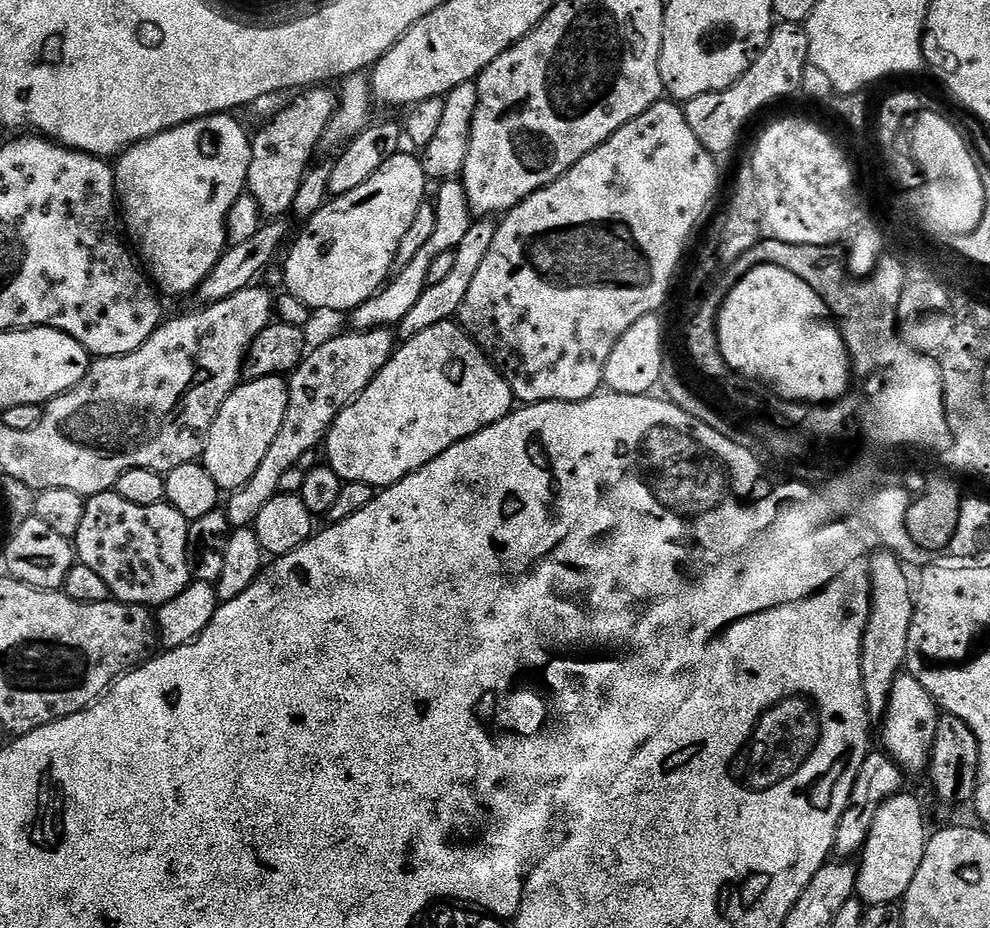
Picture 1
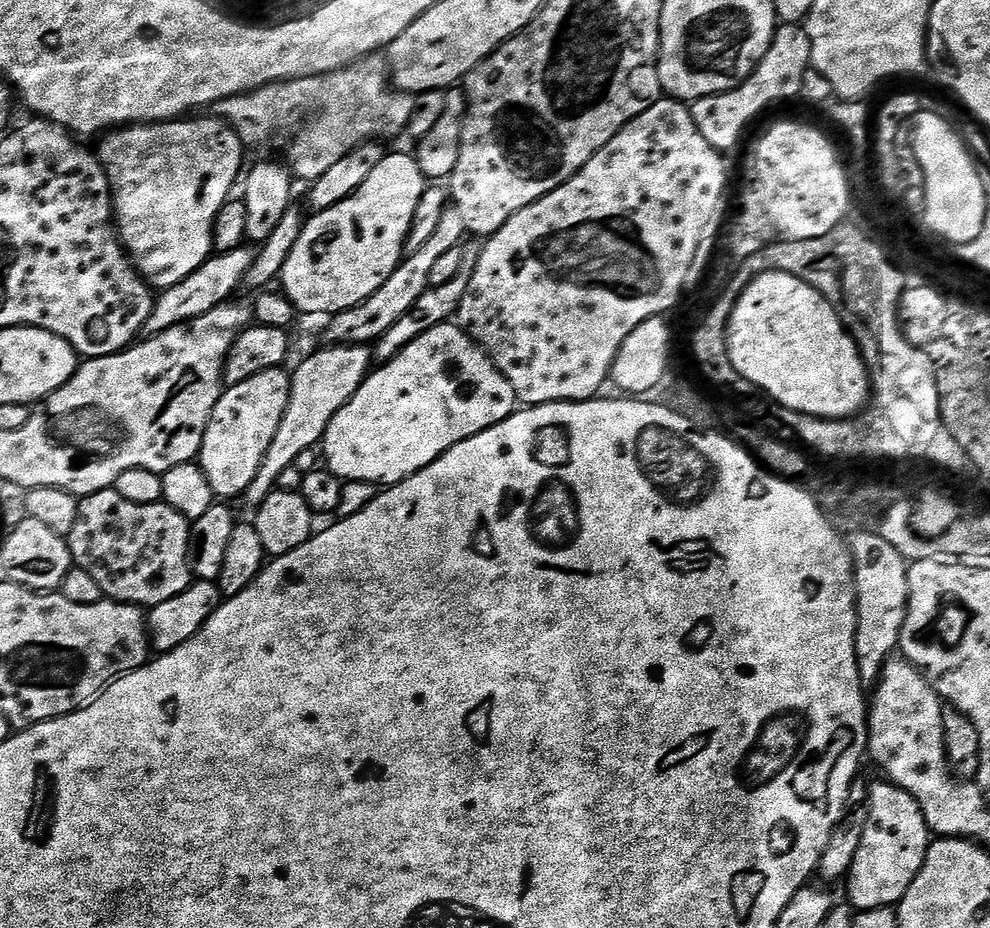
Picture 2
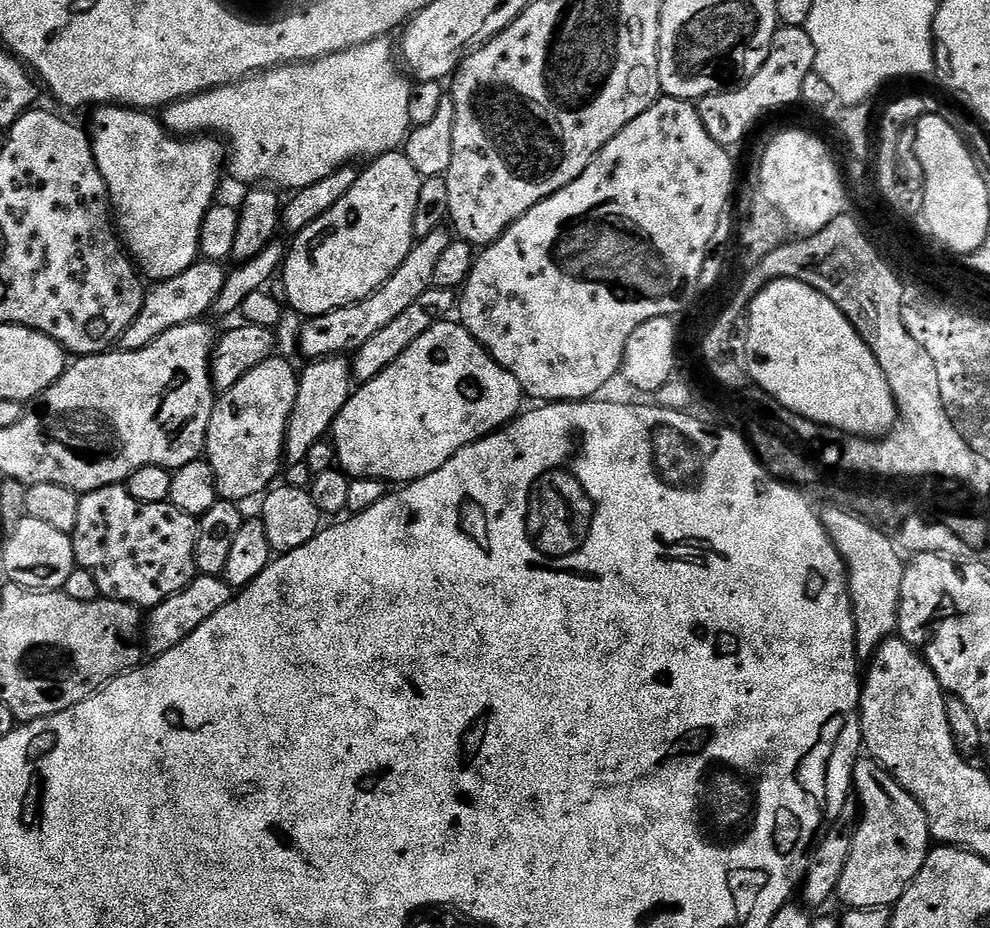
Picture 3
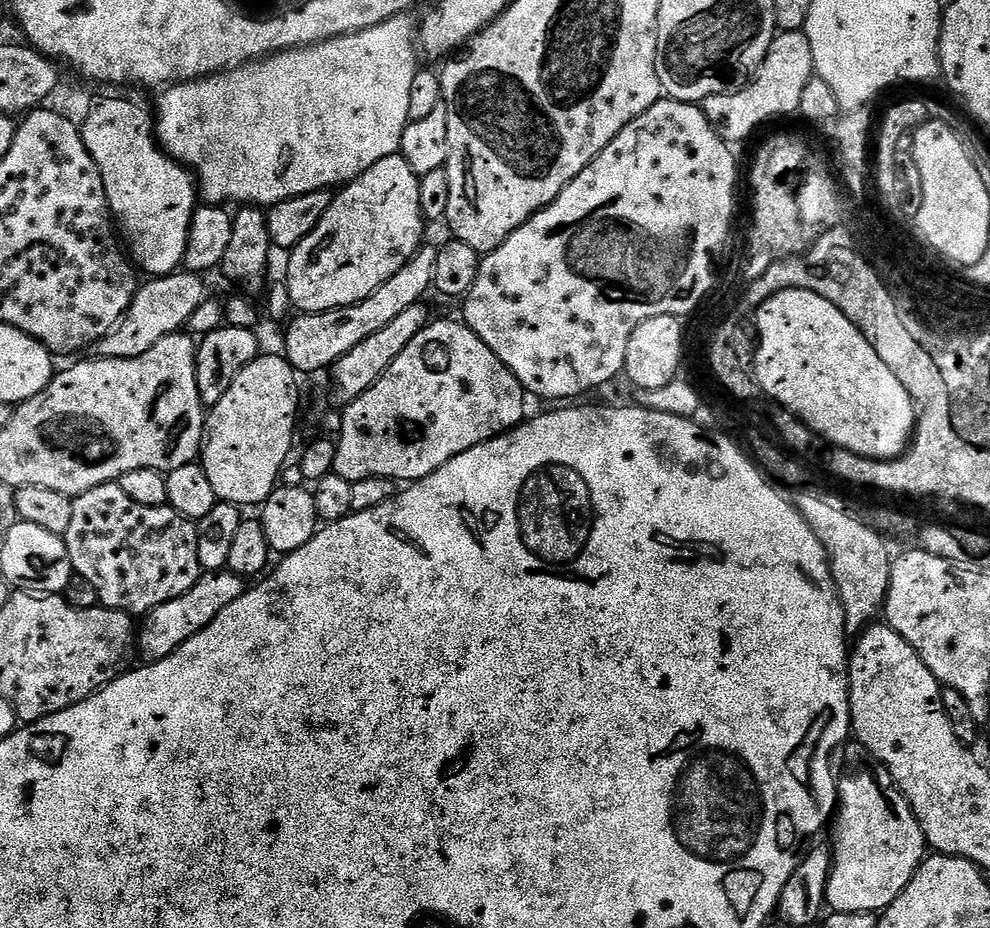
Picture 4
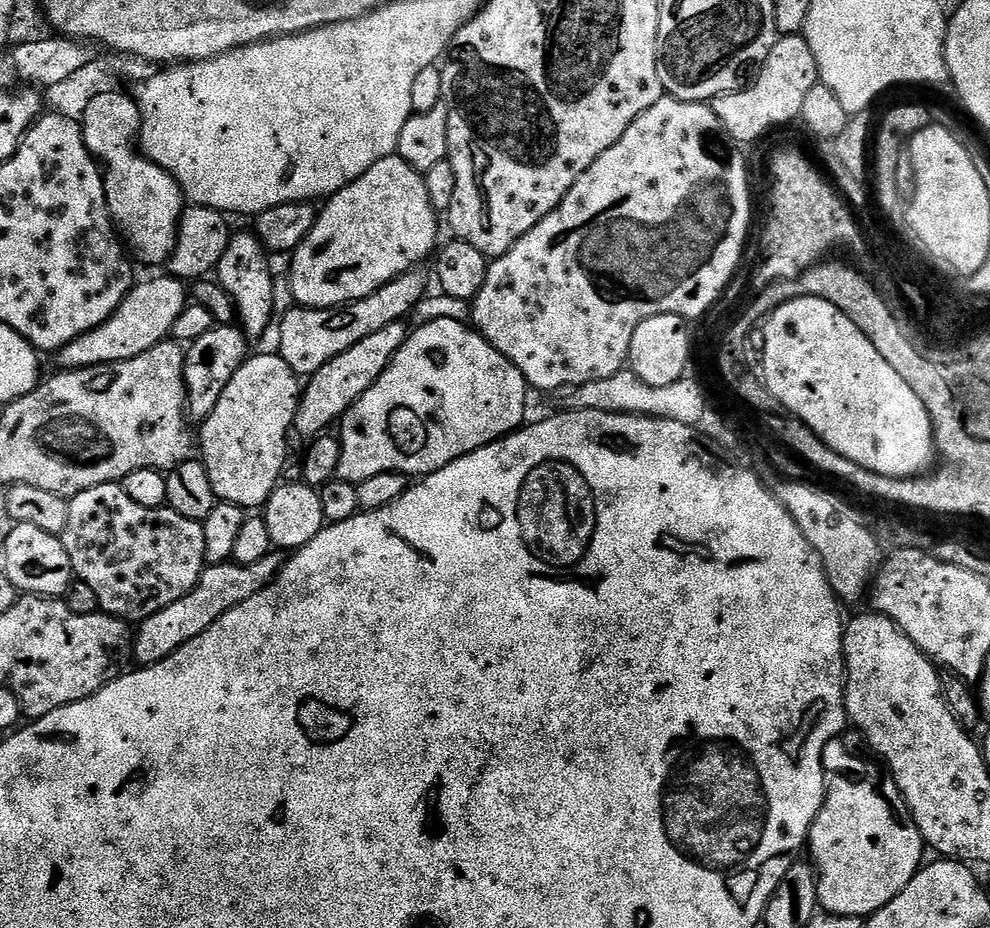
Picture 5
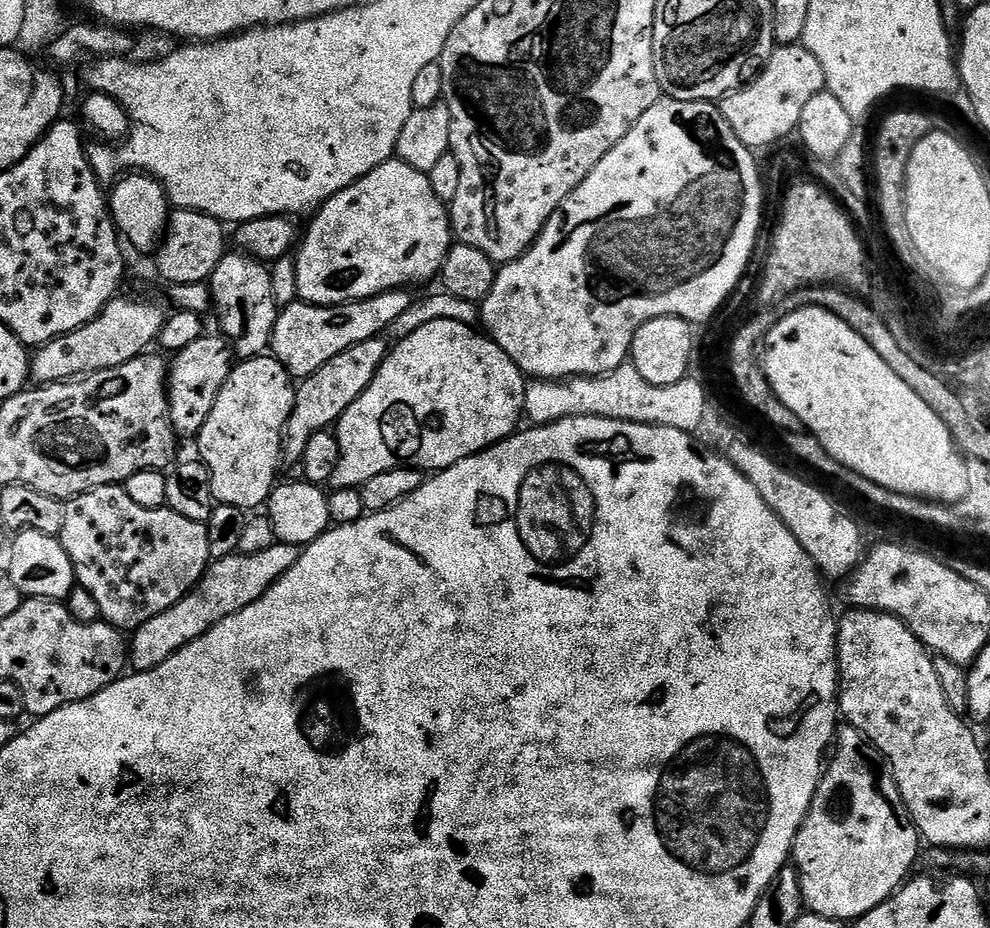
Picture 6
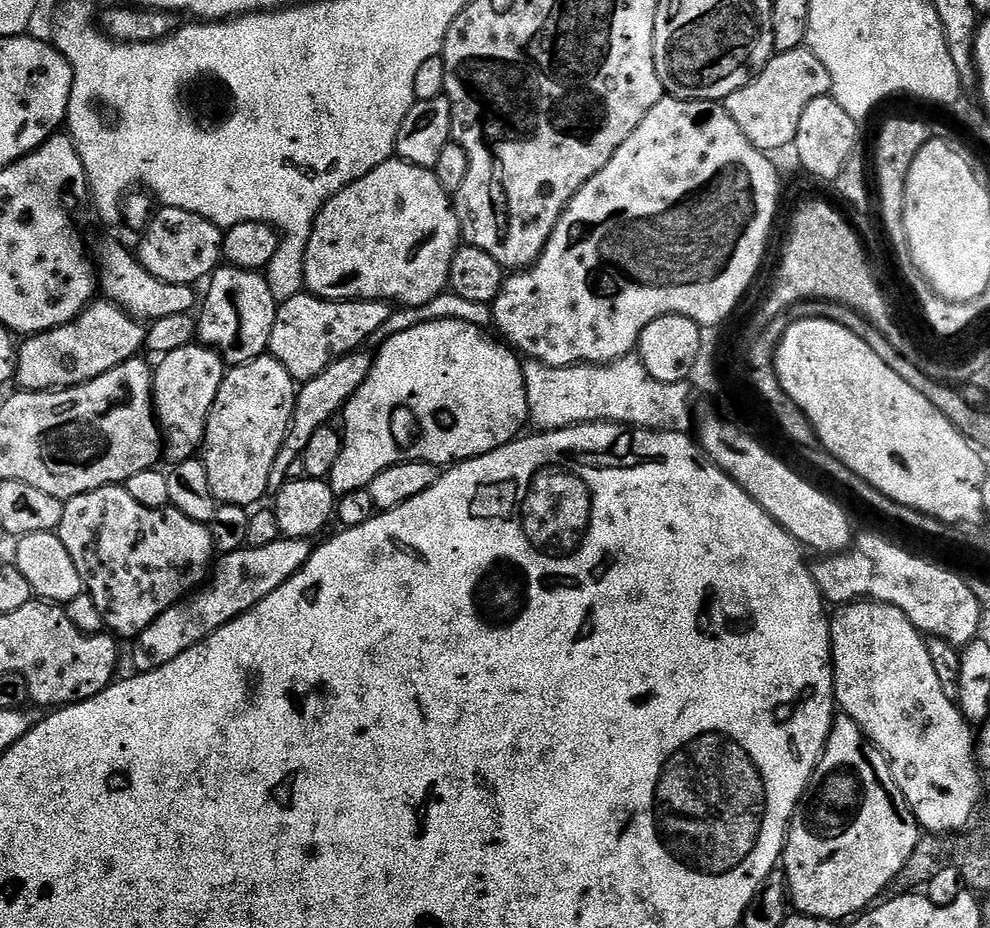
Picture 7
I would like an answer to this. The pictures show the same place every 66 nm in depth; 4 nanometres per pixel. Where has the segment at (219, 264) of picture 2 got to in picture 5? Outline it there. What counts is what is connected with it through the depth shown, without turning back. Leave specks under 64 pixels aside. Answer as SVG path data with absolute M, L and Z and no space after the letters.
M171 274L160 276L157 280L148 280L145 284L133 283L122 306L114 310L110 319L102 322L102 326L94 326L94 330L86 330L86 334L74 338L74 342L66 342L66 346L55 353L54 360L60 363L61 369L71 370L138 358L138 354L146 354L146 350L171 337L174 322L178 322L178 314L182 314L189 303L190 292L185 281L177 280Z

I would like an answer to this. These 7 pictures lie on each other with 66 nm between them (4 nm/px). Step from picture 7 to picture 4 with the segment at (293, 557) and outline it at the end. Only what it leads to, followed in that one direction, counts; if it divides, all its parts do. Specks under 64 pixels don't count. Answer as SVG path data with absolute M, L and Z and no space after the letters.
M227 570L204 572L198 578L198 582L194 582L194 586L186 590L186 594L178 598L170 598L170 602L162 602L162 606L158 606L143 617L138 628L139 659L151 662L166 658L171 652L178 650L182 642L194 638L194 634L210 626L210 622L214 622L214 618L218 618L218 614L222 614L222 610L226 610L226 606L230 606L230 602L234 602L245 590L245 577Z

